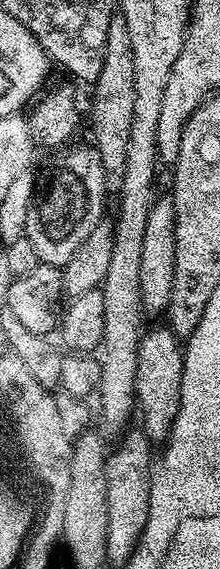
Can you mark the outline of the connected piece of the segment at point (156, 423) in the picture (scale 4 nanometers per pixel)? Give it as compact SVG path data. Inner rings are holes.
M169 329L151 331L142 336L137 353L135 378L135 405L137 415L143 418L141 430L152 444L162 444L171 434L171 427L179 412L181 377L183 376L184 348L178 345Z

